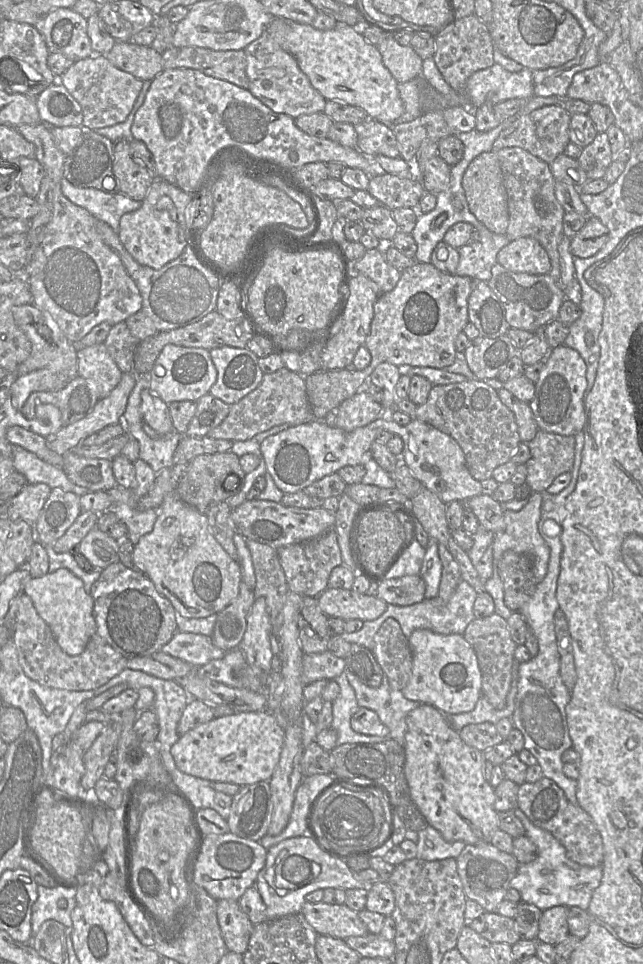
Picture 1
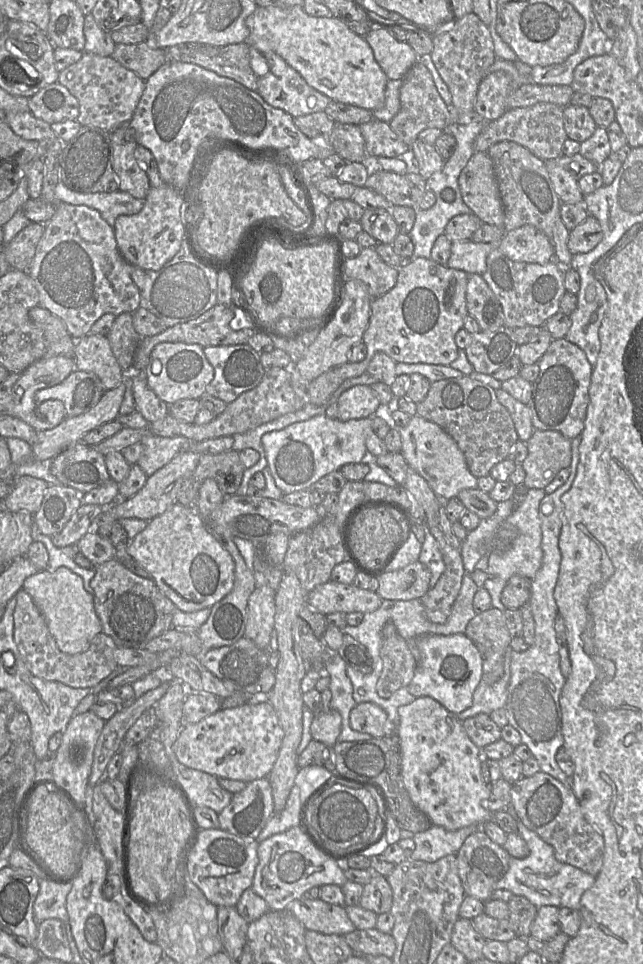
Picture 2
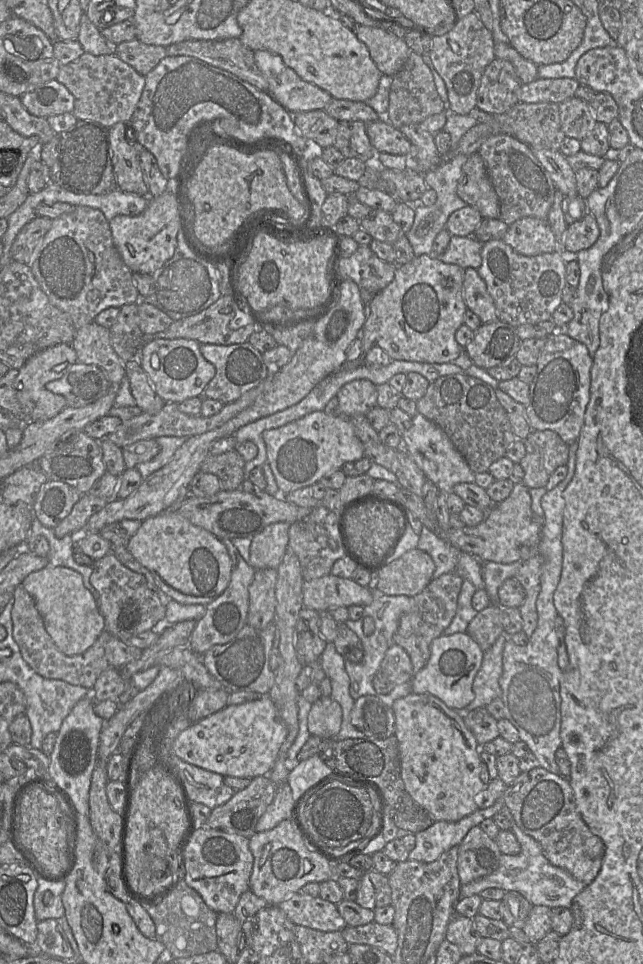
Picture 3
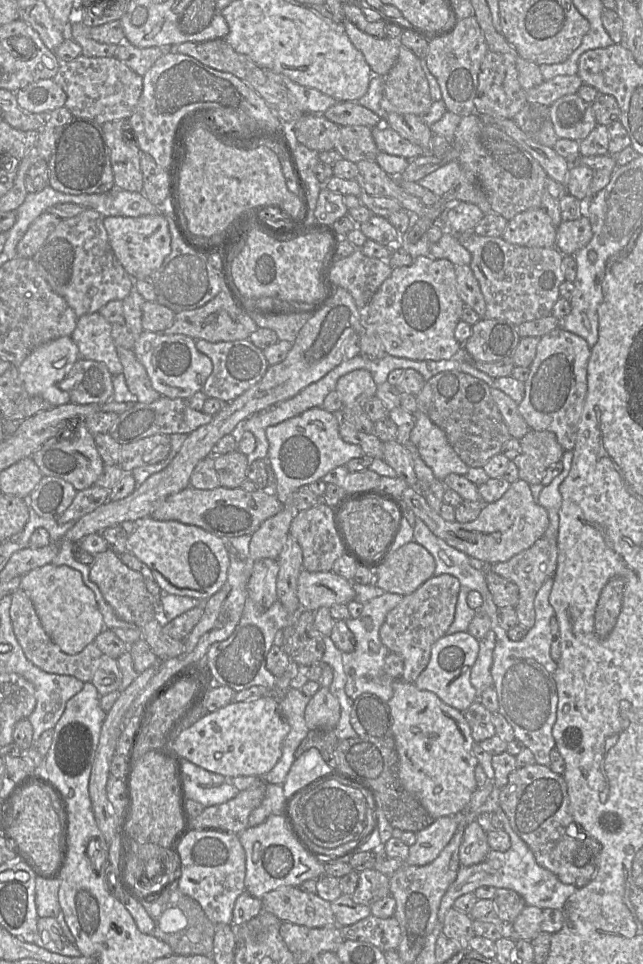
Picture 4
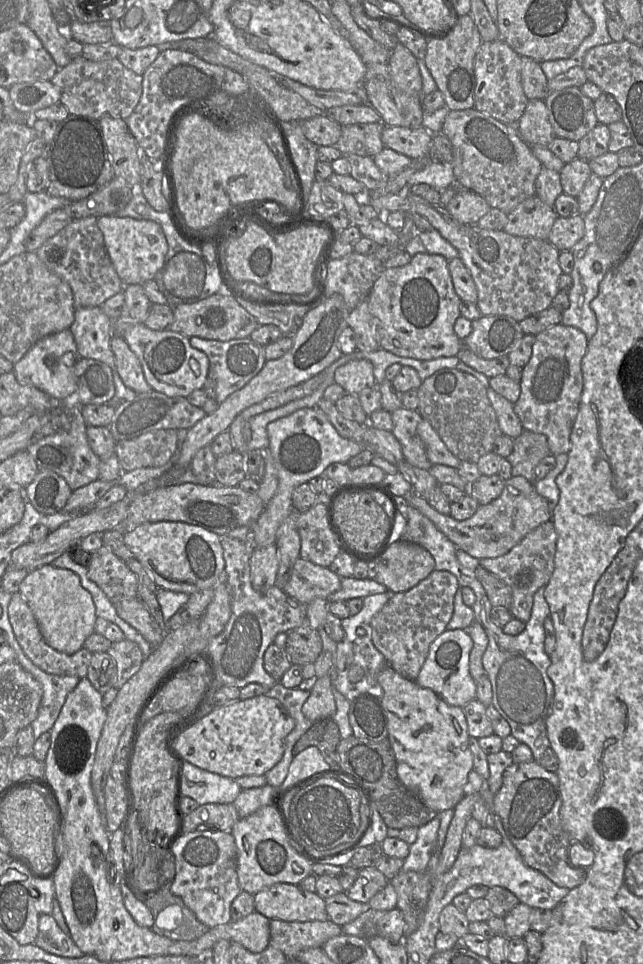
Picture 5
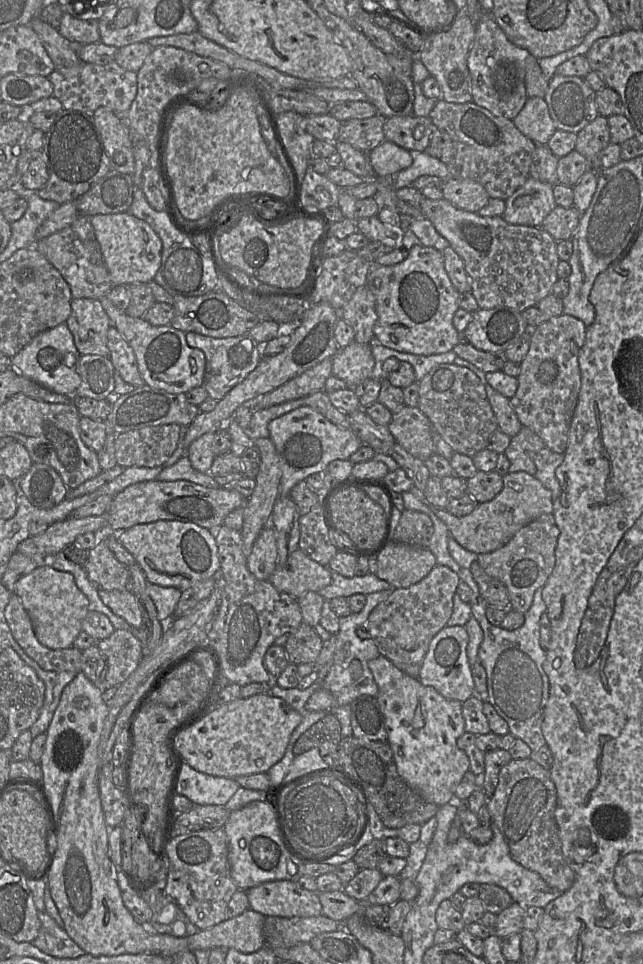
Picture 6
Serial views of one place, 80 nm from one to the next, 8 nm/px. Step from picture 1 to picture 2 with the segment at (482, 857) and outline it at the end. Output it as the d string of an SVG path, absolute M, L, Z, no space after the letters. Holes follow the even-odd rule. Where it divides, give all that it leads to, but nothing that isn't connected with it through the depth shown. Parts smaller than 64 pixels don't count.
M477 830L467 837L457 853L458 874L468 896L483 902L492 898L496 884L506 874L512 856L500 845L493 842L484 831Z

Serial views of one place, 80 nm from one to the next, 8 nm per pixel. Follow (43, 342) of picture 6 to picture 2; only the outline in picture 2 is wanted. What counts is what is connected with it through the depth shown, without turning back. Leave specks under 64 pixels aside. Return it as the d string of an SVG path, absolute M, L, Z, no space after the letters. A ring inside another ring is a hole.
M67 356L43 357L19 373L18 380L13 385L13 399L11 407L5 414L19 418L36 431L52 429L66 418L65 407L62 401L50 399L37 404L34 396L36 391L55 386L61 383L76 369L74 358Z

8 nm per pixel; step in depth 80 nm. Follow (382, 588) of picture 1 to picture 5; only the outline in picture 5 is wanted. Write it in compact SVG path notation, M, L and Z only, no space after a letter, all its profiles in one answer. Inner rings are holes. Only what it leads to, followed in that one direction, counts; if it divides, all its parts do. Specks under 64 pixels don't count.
M399 540L393 542L376 564L375 581L389 591L405 592L435 570L433 556L421 545Z

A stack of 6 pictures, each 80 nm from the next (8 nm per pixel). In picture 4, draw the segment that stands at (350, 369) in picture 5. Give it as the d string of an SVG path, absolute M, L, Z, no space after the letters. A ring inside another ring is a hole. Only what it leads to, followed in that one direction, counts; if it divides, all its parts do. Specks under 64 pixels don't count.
M357 369L341 376L336 384L343 406L362 406L376 395L377 385L368 370Z

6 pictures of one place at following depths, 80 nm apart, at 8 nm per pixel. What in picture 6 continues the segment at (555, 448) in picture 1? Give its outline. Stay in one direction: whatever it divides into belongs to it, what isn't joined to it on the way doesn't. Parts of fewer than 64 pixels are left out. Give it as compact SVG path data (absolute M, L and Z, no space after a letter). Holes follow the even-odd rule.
M522 427L511 438L509 446L503 453L510 462L509 473L523 471L534 475L537 472L534 457L544 447L545 443L537 434L529 428Z

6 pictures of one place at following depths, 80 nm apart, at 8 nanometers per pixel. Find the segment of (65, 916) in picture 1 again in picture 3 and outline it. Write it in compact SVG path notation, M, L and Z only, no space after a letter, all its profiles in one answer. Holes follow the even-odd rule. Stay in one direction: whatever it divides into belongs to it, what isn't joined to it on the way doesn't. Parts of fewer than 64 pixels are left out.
M37 878L38 887L34 894L34 910L38 921L58 919L65 916L62 894L66 881L51 882Z

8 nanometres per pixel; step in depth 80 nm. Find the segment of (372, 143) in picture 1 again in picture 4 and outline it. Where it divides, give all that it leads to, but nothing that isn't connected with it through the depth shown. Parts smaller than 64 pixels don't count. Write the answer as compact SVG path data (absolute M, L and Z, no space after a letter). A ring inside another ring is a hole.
M385 124L373 127L372 136L380 152L401 156L408 160L413 160L424 154L420 146L404 139Z

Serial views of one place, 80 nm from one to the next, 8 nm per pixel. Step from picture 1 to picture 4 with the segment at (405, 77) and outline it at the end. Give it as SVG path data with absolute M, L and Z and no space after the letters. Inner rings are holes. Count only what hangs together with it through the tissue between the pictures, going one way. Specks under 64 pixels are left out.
M347 18L342 22L342 29L352 44L364 55L372 71L386 76L398 59L400 40L372 36L360 30Z

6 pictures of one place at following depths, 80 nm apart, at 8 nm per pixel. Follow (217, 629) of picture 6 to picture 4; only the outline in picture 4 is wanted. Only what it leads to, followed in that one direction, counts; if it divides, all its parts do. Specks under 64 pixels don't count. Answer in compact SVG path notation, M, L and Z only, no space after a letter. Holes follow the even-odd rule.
M247 596L241 619L233 633L226 640L212 644L206 653L203 663L211 674L213 683L228 686L236 692L252 686L262 686L272 690L276 684L276 677L266 668L267 654L274 644L276 632L292 624L295 628L296 622L297 618L291 617L279 600L276 600L268 609L263 609Z

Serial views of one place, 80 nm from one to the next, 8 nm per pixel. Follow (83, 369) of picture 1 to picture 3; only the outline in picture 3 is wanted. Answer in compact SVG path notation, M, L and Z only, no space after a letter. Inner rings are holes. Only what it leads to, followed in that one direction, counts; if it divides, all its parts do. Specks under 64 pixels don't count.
M92 321L77 329L71 345L78 362L100 367L112 385L126 376L125 363L112 347L109 328Z

